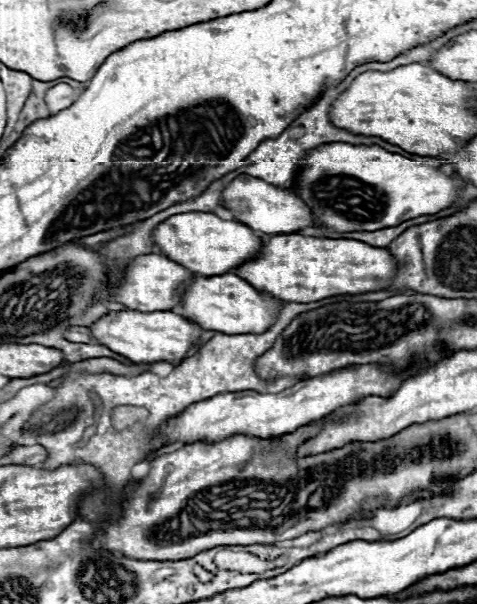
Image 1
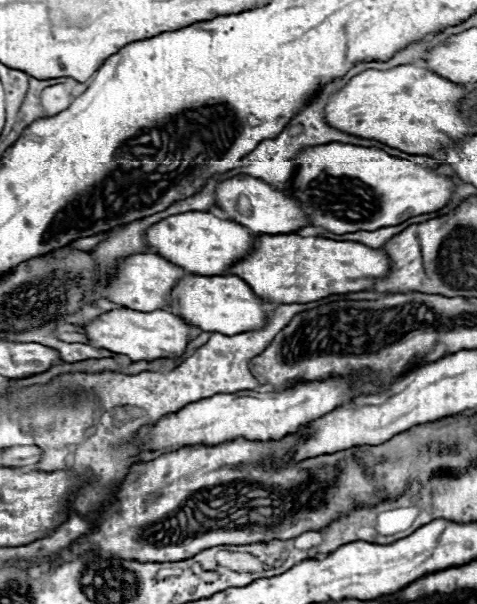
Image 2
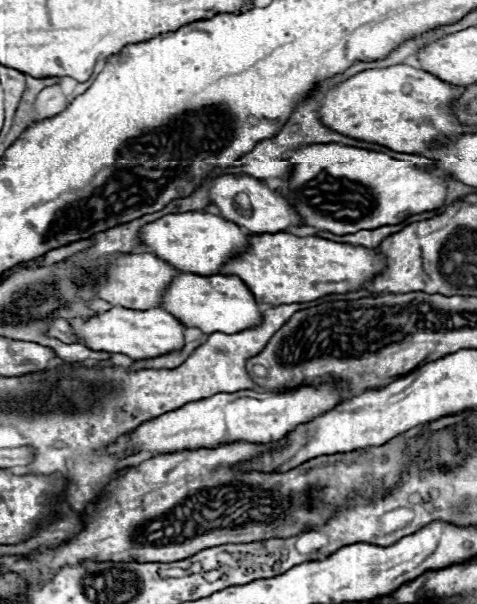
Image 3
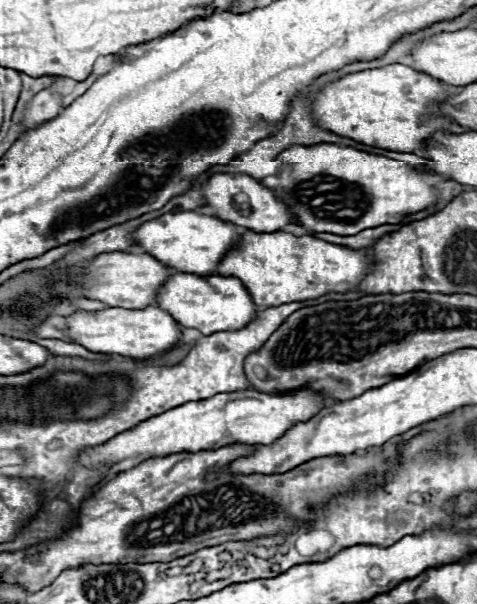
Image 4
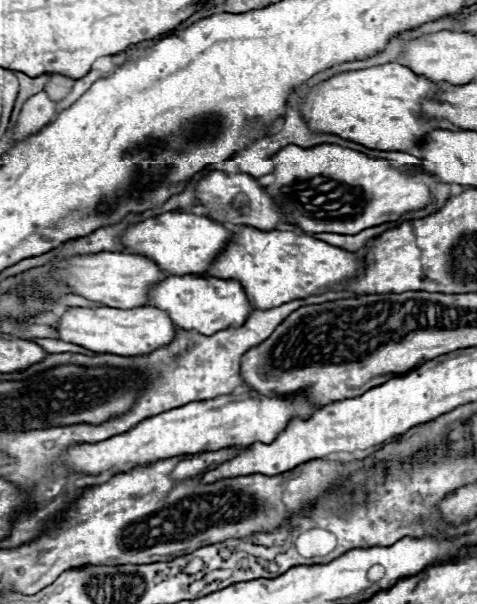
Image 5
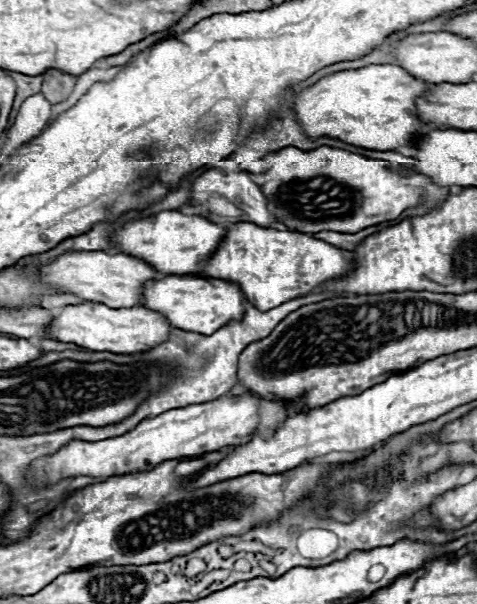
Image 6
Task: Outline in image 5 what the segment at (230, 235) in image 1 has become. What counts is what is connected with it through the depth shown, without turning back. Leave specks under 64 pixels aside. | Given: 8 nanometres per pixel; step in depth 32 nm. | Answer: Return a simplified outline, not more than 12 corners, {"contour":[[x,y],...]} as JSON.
{"contour":[[164,212],[120,240],[168,274],[204,274],[230,240],[208,216]]}

